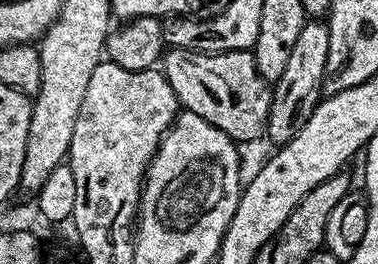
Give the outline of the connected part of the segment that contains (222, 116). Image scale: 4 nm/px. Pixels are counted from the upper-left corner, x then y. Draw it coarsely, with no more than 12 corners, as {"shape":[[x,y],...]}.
{"shape":[[170,48],[179,105],[236,142],[265,133],[272,84],[253,51]]}

